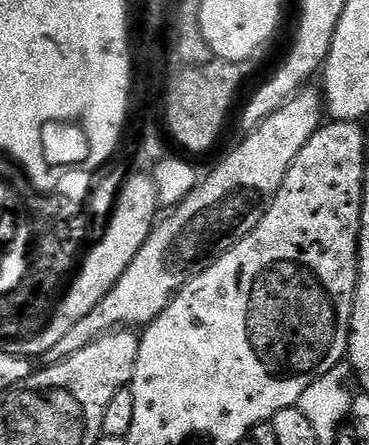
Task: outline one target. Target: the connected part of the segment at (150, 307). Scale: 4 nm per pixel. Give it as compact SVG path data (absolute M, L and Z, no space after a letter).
M314 86L292 97L280 110L267 120L245 133L239 148L234 148L210 173L203 175L198 184L173 209L171 216L163 215L155 223L149 238L140 246L136 258L124 270L124 274L112 286L112 290L92 310L92 314L80 318L76 326L52 350L40 357L41 367L47 368L64 358L72 358L76 350L88 346L90 341L107 332L125 329L127 326L145 326L174 300L174 295L193 276L208 270L232 246L236 246L264 218L266 209L276 198L296 154L304 150L308 138L324 123L324 100Z

